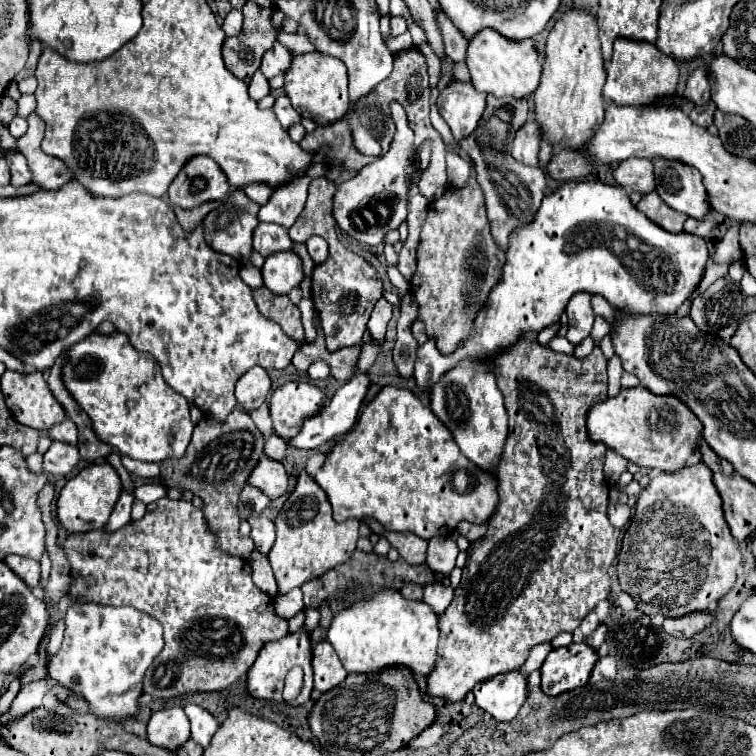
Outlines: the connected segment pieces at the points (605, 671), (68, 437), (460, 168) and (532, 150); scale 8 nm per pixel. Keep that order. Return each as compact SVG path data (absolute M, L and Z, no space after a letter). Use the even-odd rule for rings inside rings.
M604 655L596 661L592 673L590 673L590 683L598 683L602 679L614 679L616 677L616 661L610 655Z
M64 419L62 423L54 425L48 429L48 437L52 441L64 441L70 445L76 445L76 431L74 431L74 423L70 423L70 419Z
M448 153L446 157L448 161L448 185L456 185L456 187L462 187L472 171L470 163L458 155L458 153Z
M530 113L526 123L516 131L512 141L512 157L518 163L538 167L538 145L540 145L540 127L536 117Z

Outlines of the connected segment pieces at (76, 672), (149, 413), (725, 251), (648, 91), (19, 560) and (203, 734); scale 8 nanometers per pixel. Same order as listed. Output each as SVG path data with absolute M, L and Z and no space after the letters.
M76 603L66 613L64 641L50 659L48 675L80 695L88 703L92 715L120 723L138 715L144 673L162 647L162 625L144 611L134 607Z
M94 331L86 339L72 345L66 351L62 381L68 393L90 417L92 429L98 435L98 439L116 447L122 455L128 455L130 459L138 459L138 461L150 461L150 463L160 463L168 457L184 455L194 429L194 425L190 423L190 411L188 411L190 405L182 395L178 395L172 387L168 387L168 383L162 379L162 373L158 371L158 363L154 363L154 357L134 351L126 335L122 333L102 335Z
M732 223L728 233L724 235L724 239L720 243L716 243L716 251L714 251L712 261L734 263L738 259L742 259L742 251L740 251L740 245L738 245L738 223Z
M616 39L612 61L606 67L606 85L604 85L604 101L616 105L650 105L660 97L676 95L680 71L672 57L658 51L652 43Z
M10 555L4 559L4 563L30 587L34 589L40 583L40 563L34 559L26 559L20 555Z
M188 703L188 705L184 707L184 711L186 711L186 717L190 719L190 731L192 731L190 737L192 737L196 743L200 743L202 747L208 747L212 735L214 735L216 729L218 729L216 717L210 715L204 707L194 705L194 703Z

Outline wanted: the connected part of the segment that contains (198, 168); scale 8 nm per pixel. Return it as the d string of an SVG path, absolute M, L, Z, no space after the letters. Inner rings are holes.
M206 157L190 159L168 187L168 199L184 209L194 209L206 201L222 199L228 193L228 179L222 169Z

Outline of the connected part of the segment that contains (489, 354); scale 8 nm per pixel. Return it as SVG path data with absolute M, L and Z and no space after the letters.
M568 181L564 183L562 187L558 187L554 193L546 195L542 199L542 205L538 209L538 215L534 217L534 223L530 223L530 227L522 227L522 231L518 231L518 235L514 235L514 239L510 241L510 247L508 247L508 253L506 253L506 265L504 265L504 277L502 281L498 283L498 287L494 287L494 291L490 293L490 299L486 301L486 309L482 309L478 313L478 319L474 323L474 331L470 335L470 339L466 339L466 345L462 349L458 349L454 355L442 355L434 343L426 341L422 347L418 347L416 351L416 365L414 365L414 381L418 387L422 389L432 389L440 377L444 373L448 373L450 369L454 369L460 361L464 359L492 359L498 351L502 351L502 347L512 347L522 335L526 333L540 333L544 327L552 325L552 323L558 323L560 321L560 315L564 313L570 297L578 291L586 291L586 293L598 293L602 295L612 307L616 309L630 309L632 313L662 313L662 315L672 315L678 311L678 307L692 295L692 291L698 287L700 279L702 279L702 273L704 273L704 267L706 267L706 261L708 261L708 243L696 235L690 235L690 233L668 233L668 231L662 231L656 227L656 223L650 223L628 199L628 193L620 187L620 185L604 185L604 183L598 183L598 181Z

